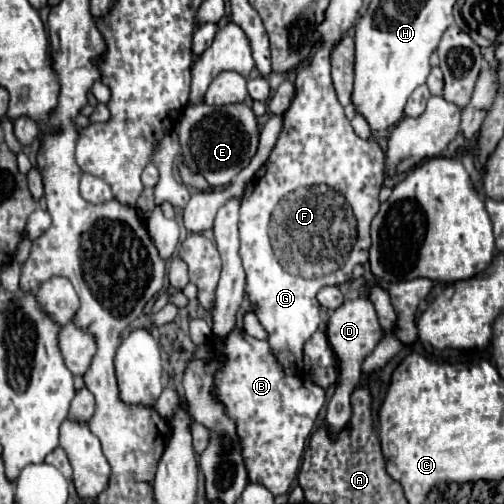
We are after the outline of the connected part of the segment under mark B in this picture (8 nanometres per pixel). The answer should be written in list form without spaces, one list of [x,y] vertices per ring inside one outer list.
[[[236,328],[234,332],[230,332],[226,342],[220,346],[220,350],[228,356],[228,362],[224,364],[222,372],[216,376],[216,396],[226,406],[230,418],[236,420],[238,438],[242,442],[242,456],[248,470],[248,480],[262,482],[274,496],[286,494],[296,478],[300,458],[304,452],[304,442],[314,428],[320,408],[326,402],[326,390],[314,384],[306,376],[286,374],[280,362],[276,360],[276,356],[272,354],[268,342],[254,340],[244,330]]]

